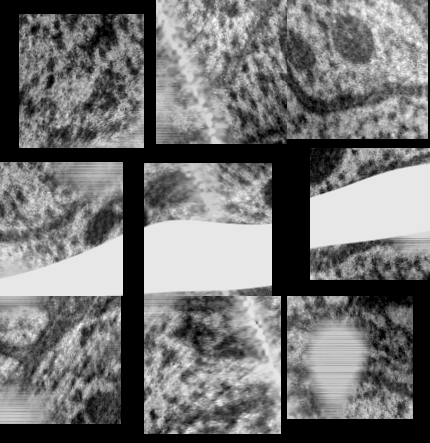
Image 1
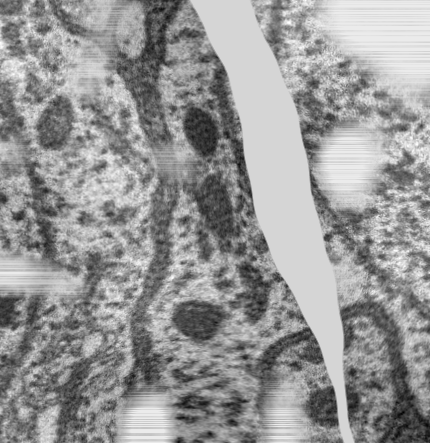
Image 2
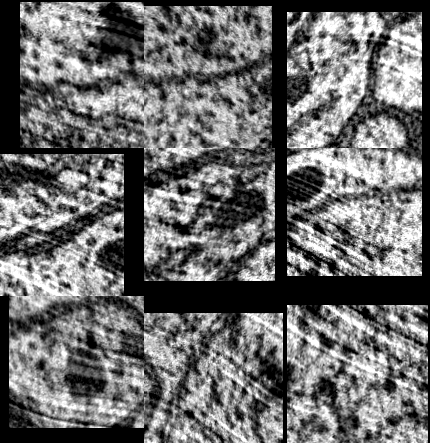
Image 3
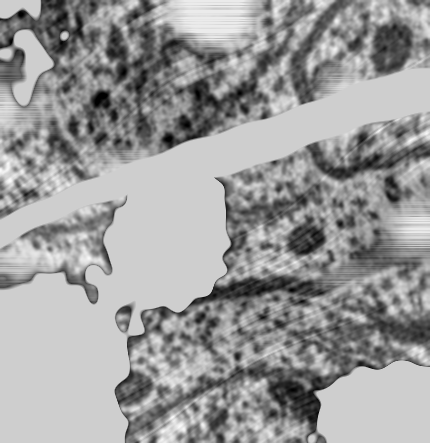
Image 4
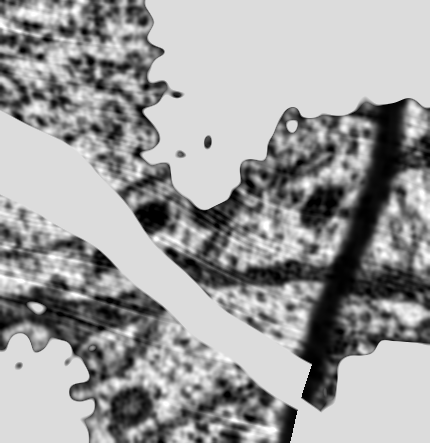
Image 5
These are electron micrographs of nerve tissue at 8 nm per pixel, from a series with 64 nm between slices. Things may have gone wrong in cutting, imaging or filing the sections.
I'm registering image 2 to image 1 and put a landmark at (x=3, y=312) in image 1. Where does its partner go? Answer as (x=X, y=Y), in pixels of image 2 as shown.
(x=145, y=15)

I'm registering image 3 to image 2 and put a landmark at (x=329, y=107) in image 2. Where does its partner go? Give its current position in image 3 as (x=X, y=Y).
(x=325, y=246)

